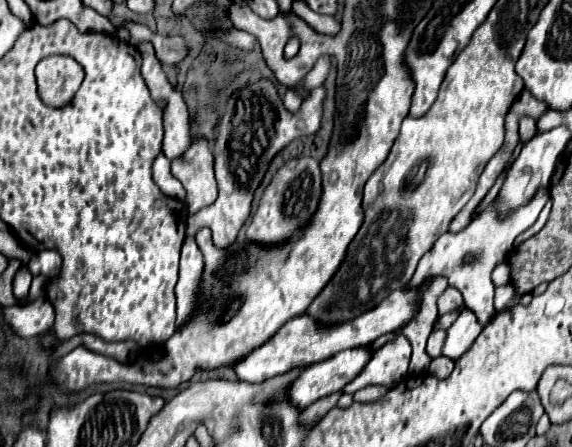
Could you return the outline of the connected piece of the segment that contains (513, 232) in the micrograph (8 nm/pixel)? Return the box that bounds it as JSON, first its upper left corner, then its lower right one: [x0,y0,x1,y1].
[409,191,549,325]

